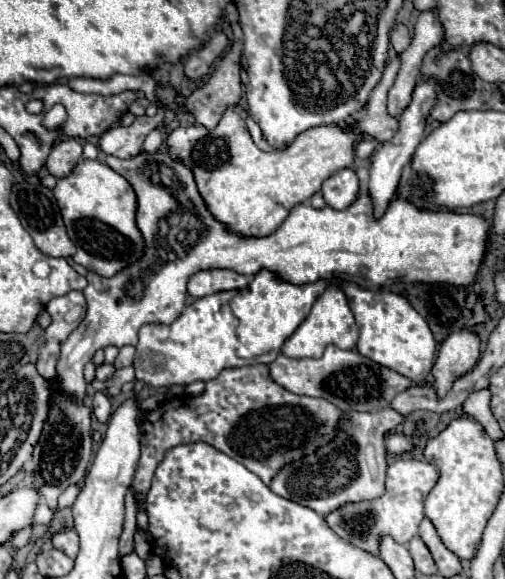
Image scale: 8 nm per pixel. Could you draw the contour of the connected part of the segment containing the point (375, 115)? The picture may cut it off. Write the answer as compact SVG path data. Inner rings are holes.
M395 55L395 59L389 61L389 65L385 67L385 73L381 77L381 81L377 83L377 87L373 89L365 115L363 117L355 117L355 121L359 123L359 131L365 135L375 137L377 141L385 143L391 141L393 135L397 133L397 121L387 113L387 91L393 85L397 71L399 71L399 55Z

